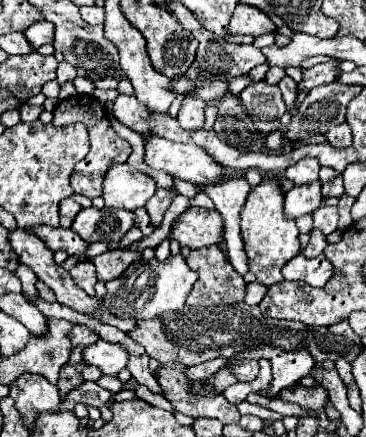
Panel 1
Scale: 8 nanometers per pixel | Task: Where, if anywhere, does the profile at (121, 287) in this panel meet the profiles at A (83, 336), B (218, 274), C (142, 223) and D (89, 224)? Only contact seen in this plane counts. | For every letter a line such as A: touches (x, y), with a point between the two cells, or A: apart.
A: apart
B: touches (194, 282)
C: apart
D: apart

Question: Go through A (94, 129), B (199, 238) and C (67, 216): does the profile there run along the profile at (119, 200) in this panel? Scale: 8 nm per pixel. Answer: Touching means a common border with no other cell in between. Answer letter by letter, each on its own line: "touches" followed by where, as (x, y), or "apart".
A: touches (106, 172)
B: apart
C: apart

